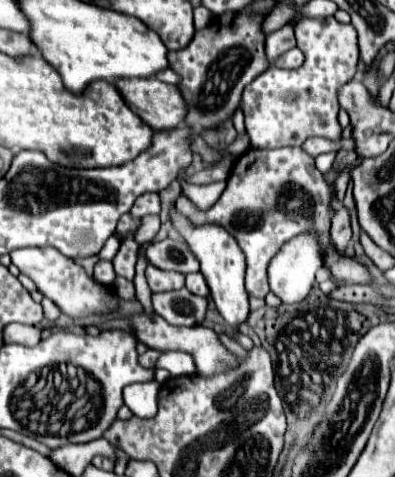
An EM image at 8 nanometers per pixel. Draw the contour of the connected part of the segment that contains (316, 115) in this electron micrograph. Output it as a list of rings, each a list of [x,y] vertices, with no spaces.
[[[335,17],[327,19],[291,19],[287,25],[293,25],[297,47],[305,55],[305,63],[299,67],[299,77],[285,77],[285,83],[249,83],[243,91],[241,107],[245,113],[245,129],[249,133],[253,148],[277,149],[280,147],[301,146],[312,136],[327,137],[329,141],[341,139],[341,125],[337,121],[337,89],[351,81],[359,61],[357,33],[353,25],[343,25]]]

